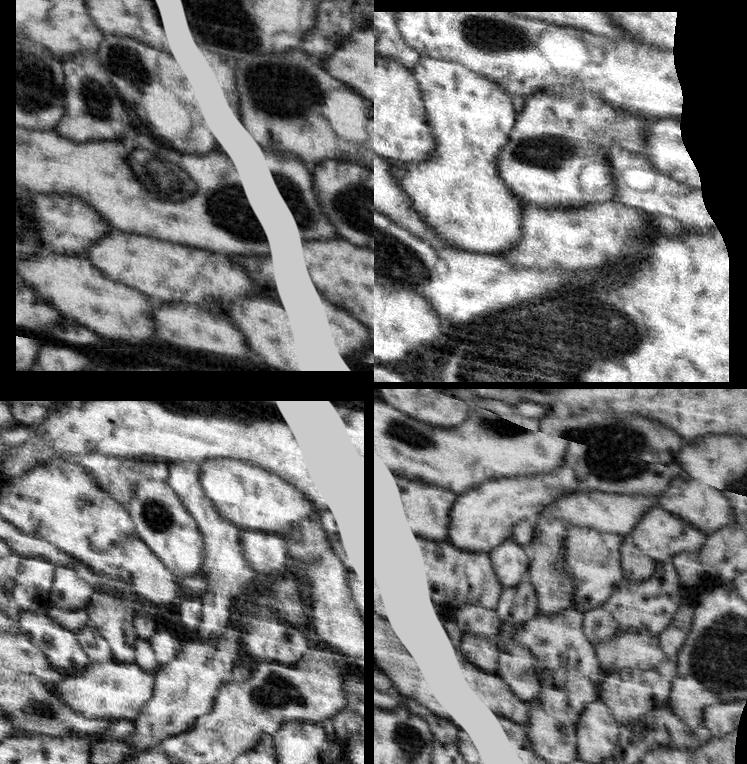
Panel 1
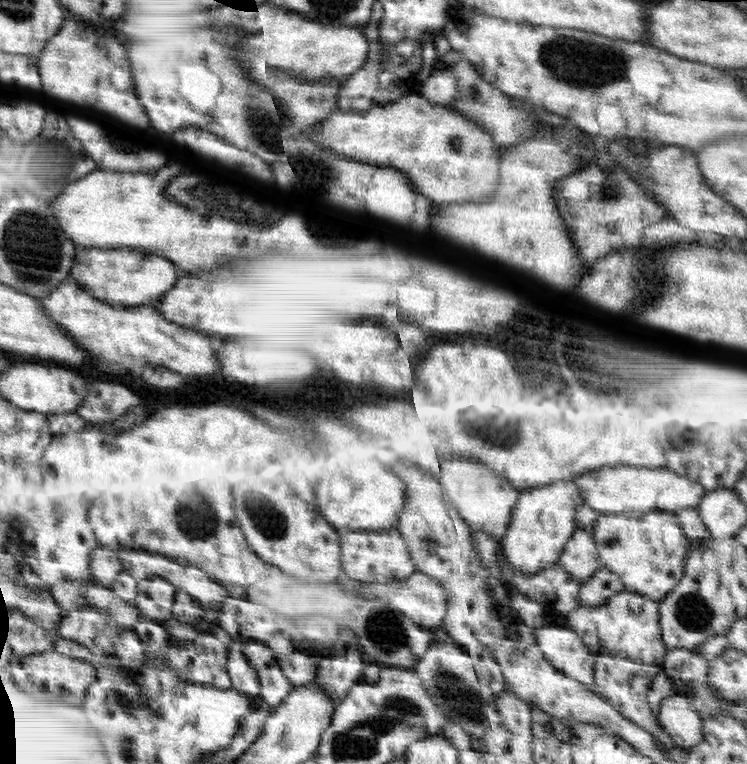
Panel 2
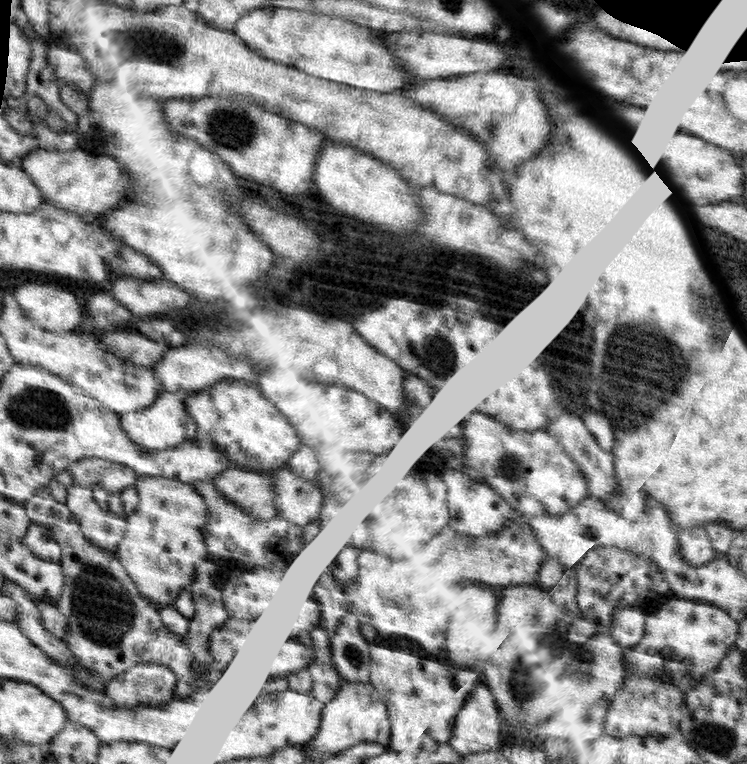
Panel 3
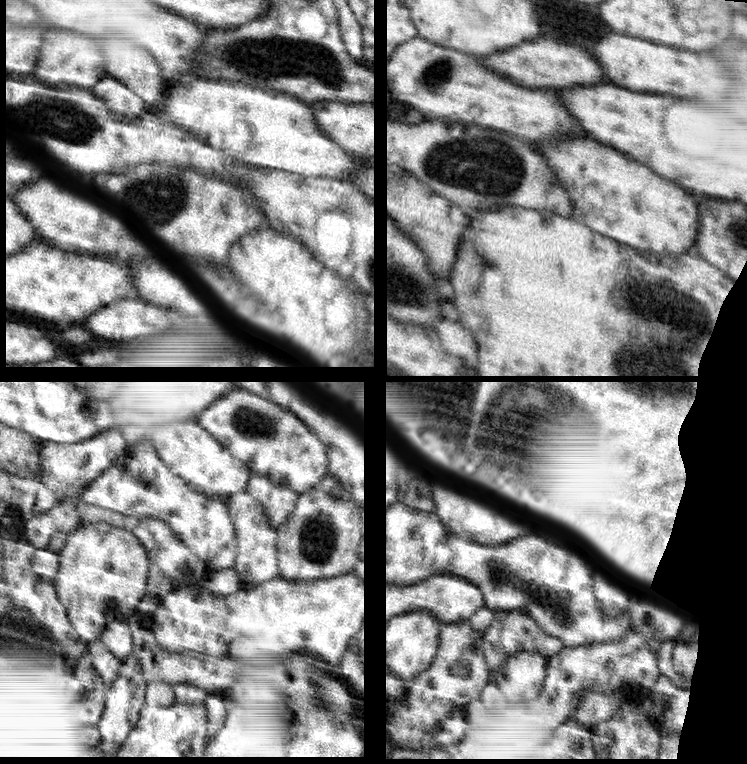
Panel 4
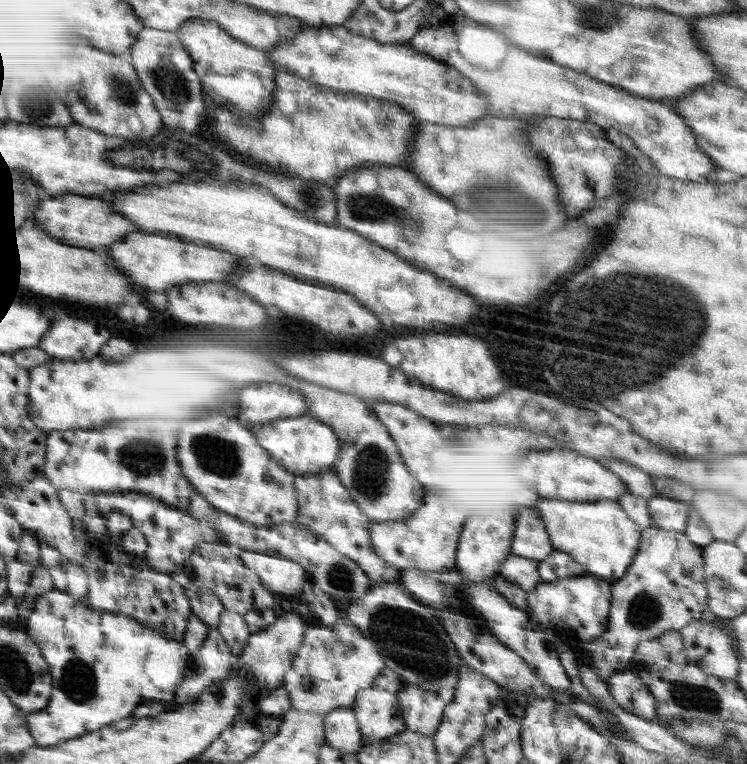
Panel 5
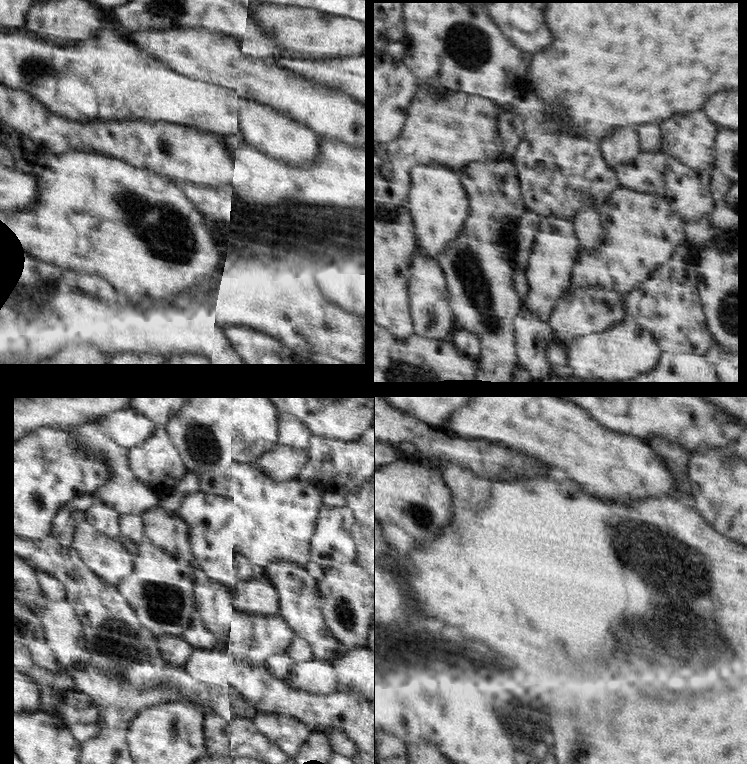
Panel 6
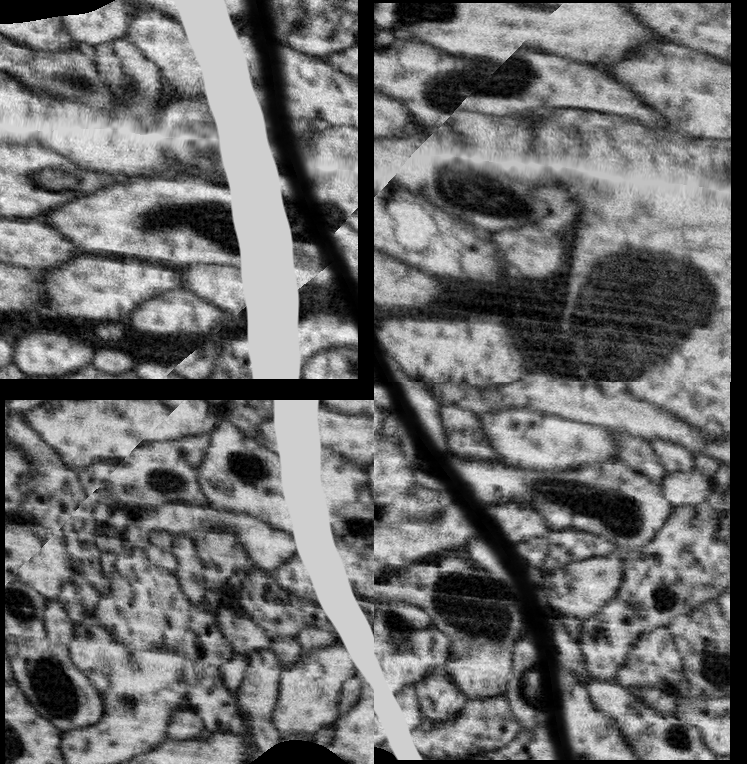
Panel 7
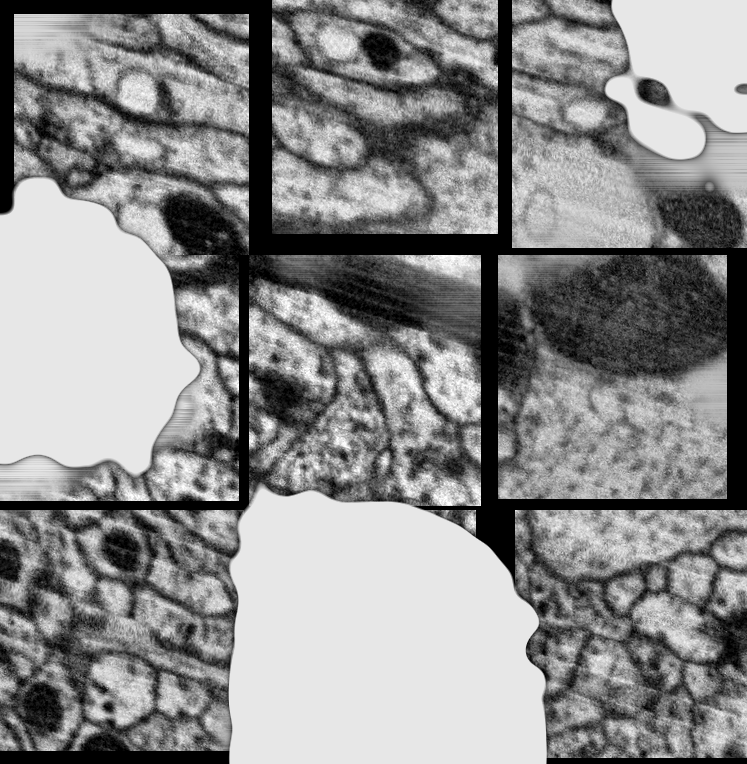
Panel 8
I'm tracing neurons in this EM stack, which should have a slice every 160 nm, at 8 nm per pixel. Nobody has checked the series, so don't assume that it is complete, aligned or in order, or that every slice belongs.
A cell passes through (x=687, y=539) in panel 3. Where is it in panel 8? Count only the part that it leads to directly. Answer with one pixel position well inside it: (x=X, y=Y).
(x=621, y=593)

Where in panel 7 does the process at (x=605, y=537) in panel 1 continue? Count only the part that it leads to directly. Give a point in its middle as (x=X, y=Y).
(x=607, y=498)

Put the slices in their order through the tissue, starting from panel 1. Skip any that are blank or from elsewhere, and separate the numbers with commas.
1, 2, 5, 7, 4, 3, 6, 8

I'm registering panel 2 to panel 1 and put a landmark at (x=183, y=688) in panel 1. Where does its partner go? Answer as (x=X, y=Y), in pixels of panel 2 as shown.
(x=313, y=704)

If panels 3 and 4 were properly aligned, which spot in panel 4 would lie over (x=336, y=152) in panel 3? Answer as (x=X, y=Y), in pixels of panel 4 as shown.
(x=240, y=227)

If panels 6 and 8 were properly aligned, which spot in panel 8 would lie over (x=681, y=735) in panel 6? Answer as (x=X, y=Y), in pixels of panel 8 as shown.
(x=661, y=391)

